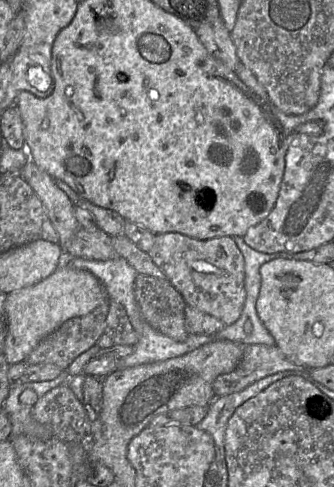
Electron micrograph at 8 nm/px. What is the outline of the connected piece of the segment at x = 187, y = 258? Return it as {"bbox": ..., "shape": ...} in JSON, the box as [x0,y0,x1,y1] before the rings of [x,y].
{"bbox":[148,232,246,326],"shape":[[[175,232],[158,234],[148,254],[186,304],[217,318],[225,326],[240,317],[246,299],[245,267],[232,237],[197,240]]]}

